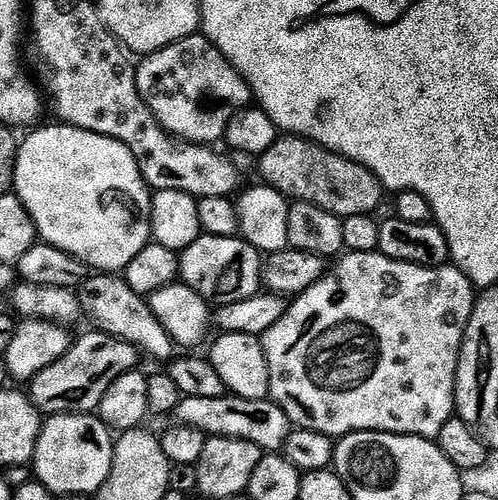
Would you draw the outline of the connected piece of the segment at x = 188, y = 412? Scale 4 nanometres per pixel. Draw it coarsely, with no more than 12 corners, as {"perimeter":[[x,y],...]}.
{"perimeter":[[183,398],[177,416],[203,434],[282,451],[293,429],[267,398]]}

